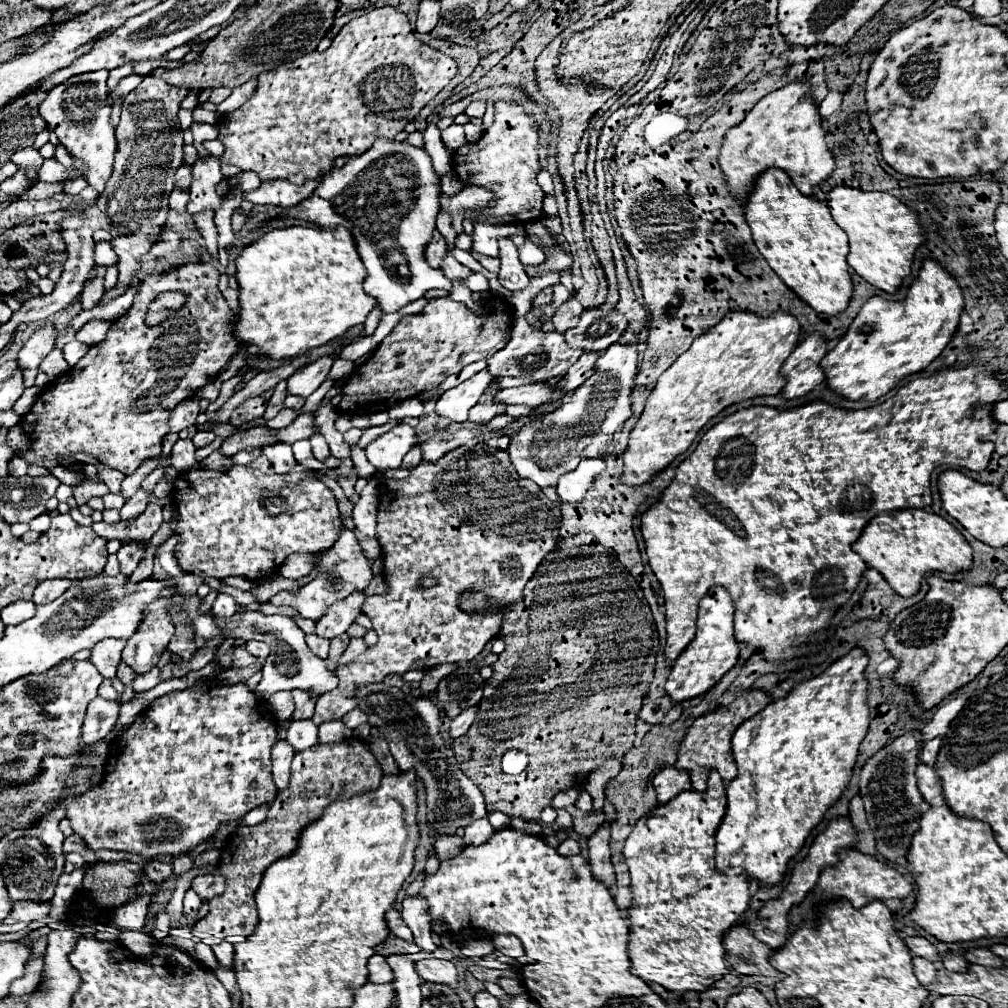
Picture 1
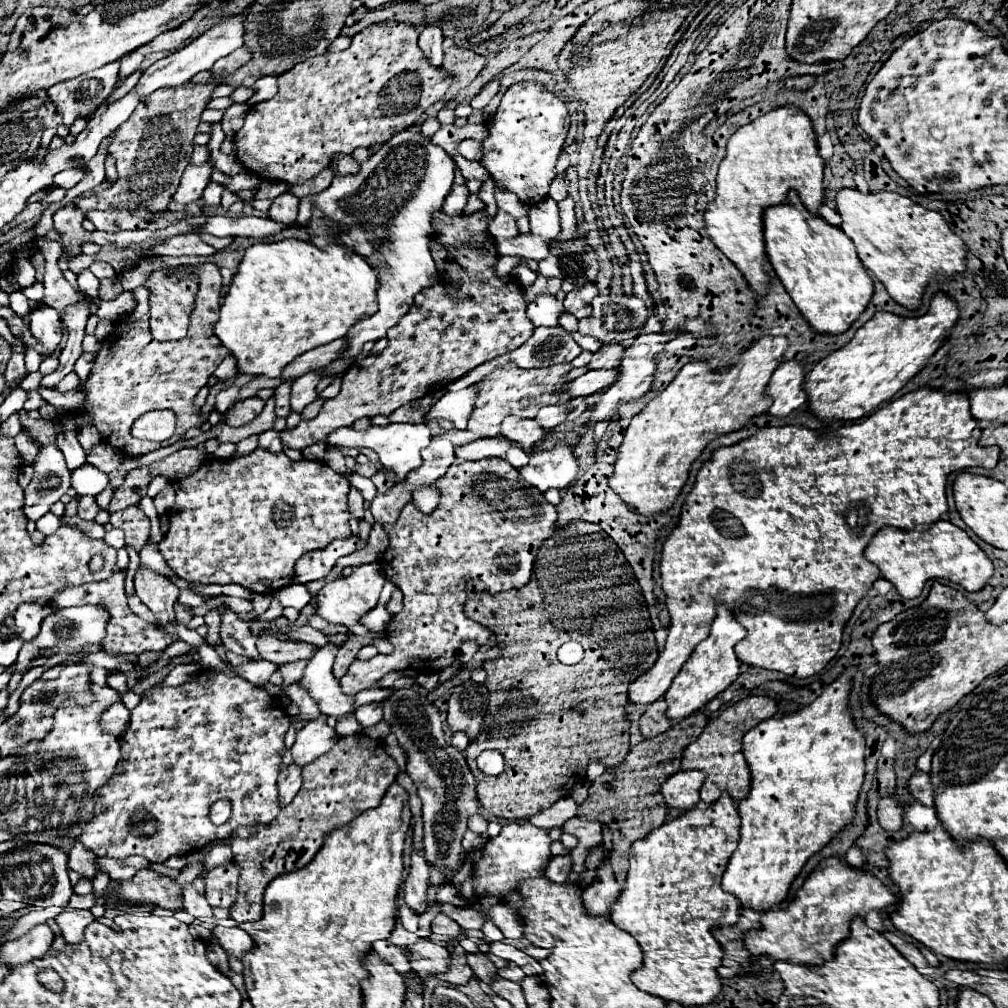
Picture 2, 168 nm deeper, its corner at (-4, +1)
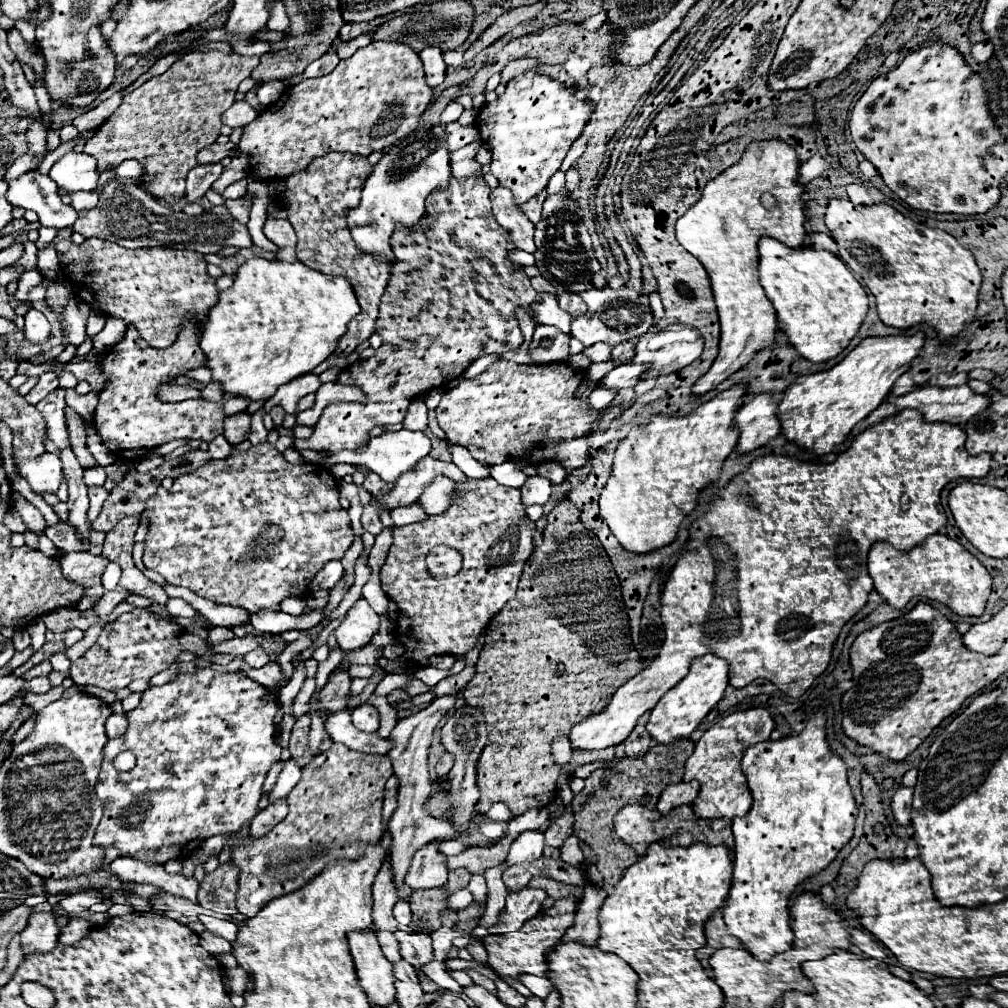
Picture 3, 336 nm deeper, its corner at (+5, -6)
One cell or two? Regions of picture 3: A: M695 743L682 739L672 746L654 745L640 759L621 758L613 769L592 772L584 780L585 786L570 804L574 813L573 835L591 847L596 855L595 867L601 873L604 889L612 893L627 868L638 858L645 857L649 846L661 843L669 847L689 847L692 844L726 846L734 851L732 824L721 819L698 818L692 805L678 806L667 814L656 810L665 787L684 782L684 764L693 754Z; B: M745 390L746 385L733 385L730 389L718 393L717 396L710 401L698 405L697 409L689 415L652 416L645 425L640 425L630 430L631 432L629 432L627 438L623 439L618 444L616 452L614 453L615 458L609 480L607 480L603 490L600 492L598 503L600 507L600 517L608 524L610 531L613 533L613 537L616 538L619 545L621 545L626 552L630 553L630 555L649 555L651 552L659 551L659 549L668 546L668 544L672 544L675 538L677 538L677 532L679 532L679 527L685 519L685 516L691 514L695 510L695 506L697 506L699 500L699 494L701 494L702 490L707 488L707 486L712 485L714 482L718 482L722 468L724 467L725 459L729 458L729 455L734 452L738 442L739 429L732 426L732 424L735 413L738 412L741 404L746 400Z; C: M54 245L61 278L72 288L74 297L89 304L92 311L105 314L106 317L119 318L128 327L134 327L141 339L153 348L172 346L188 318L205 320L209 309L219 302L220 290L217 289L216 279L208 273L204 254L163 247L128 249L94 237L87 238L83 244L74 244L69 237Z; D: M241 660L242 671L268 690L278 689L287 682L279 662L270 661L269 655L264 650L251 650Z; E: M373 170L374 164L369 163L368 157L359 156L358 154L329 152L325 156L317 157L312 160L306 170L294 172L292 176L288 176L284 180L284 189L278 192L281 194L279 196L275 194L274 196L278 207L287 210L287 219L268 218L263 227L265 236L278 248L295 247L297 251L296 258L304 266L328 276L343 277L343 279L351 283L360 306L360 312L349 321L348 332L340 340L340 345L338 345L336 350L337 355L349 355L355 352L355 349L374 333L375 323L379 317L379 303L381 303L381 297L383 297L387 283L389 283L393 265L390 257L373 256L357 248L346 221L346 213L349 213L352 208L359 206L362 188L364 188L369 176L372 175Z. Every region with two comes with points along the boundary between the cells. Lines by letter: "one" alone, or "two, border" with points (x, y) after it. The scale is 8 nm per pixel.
A: two, border (655, 808), (646, 807), (641, 803), (627, 803), (613, 817), (616, 835), (638, 857)
B: one
C: one
D: two, border (242, 661), (252, 668), (262, 667), (270, 661)
E: two, border (288, 218), (297, 239), (296, 244), (293, 246)

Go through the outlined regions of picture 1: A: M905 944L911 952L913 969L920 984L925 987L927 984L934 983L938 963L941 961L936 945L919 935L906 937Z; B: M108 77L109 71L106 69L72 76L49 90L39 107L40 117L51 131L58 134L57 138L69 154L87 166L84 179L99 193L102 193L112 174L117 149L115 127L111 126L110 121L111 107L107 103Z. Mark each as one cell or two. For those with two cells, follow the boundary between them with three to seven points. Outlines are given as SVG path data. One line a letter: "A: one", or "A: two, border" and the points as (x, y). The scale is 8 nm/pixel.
A: two, border (912, 955), (915, 953), (937, 963)
B: one

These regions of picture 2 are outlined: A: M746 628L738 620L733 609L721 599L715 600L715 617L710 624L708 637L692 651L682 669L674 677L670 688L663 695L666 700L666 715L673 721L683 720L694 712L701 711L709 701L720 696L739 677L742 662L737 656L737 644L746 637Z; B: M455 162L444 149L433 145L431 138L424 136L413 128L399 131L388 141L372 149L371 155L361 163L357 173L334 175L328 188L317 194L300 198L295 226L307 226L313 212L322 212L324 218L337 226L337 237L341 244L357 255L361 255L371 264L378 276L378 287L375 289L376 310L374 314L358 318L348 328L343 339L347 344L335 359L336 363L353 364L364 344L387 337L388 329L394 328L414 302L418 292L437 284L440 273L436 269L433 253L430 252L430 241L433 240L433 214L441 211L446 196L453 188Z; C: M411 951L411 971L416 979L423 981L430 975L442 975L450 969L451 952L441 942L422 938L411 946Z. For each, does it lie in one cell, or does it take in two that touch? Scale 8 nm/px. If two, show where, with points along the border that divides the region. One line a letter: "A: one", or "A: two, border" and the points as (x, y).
A: one
B: one
C: one

